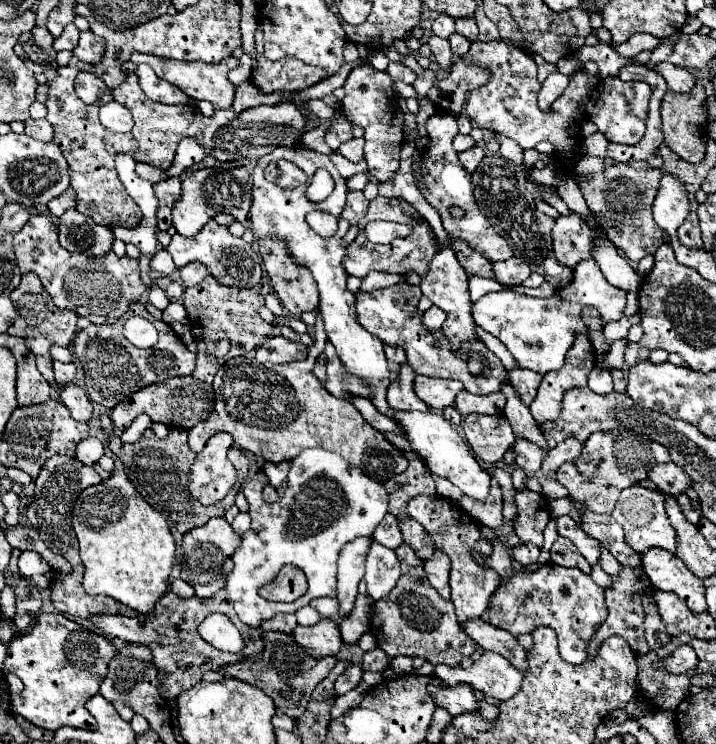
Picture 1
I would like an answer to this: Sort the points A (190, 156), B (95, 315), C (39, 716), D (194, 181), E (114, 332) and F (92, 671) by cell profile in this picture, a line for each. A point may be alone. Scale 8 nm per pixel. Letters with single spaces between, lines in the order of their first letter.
A
B
C F
D
E

